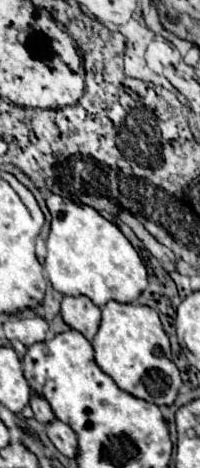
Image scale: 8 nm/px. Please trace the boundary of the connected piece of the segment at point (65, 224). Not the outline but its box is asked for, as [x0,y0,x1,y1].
[43,195,147,307]

